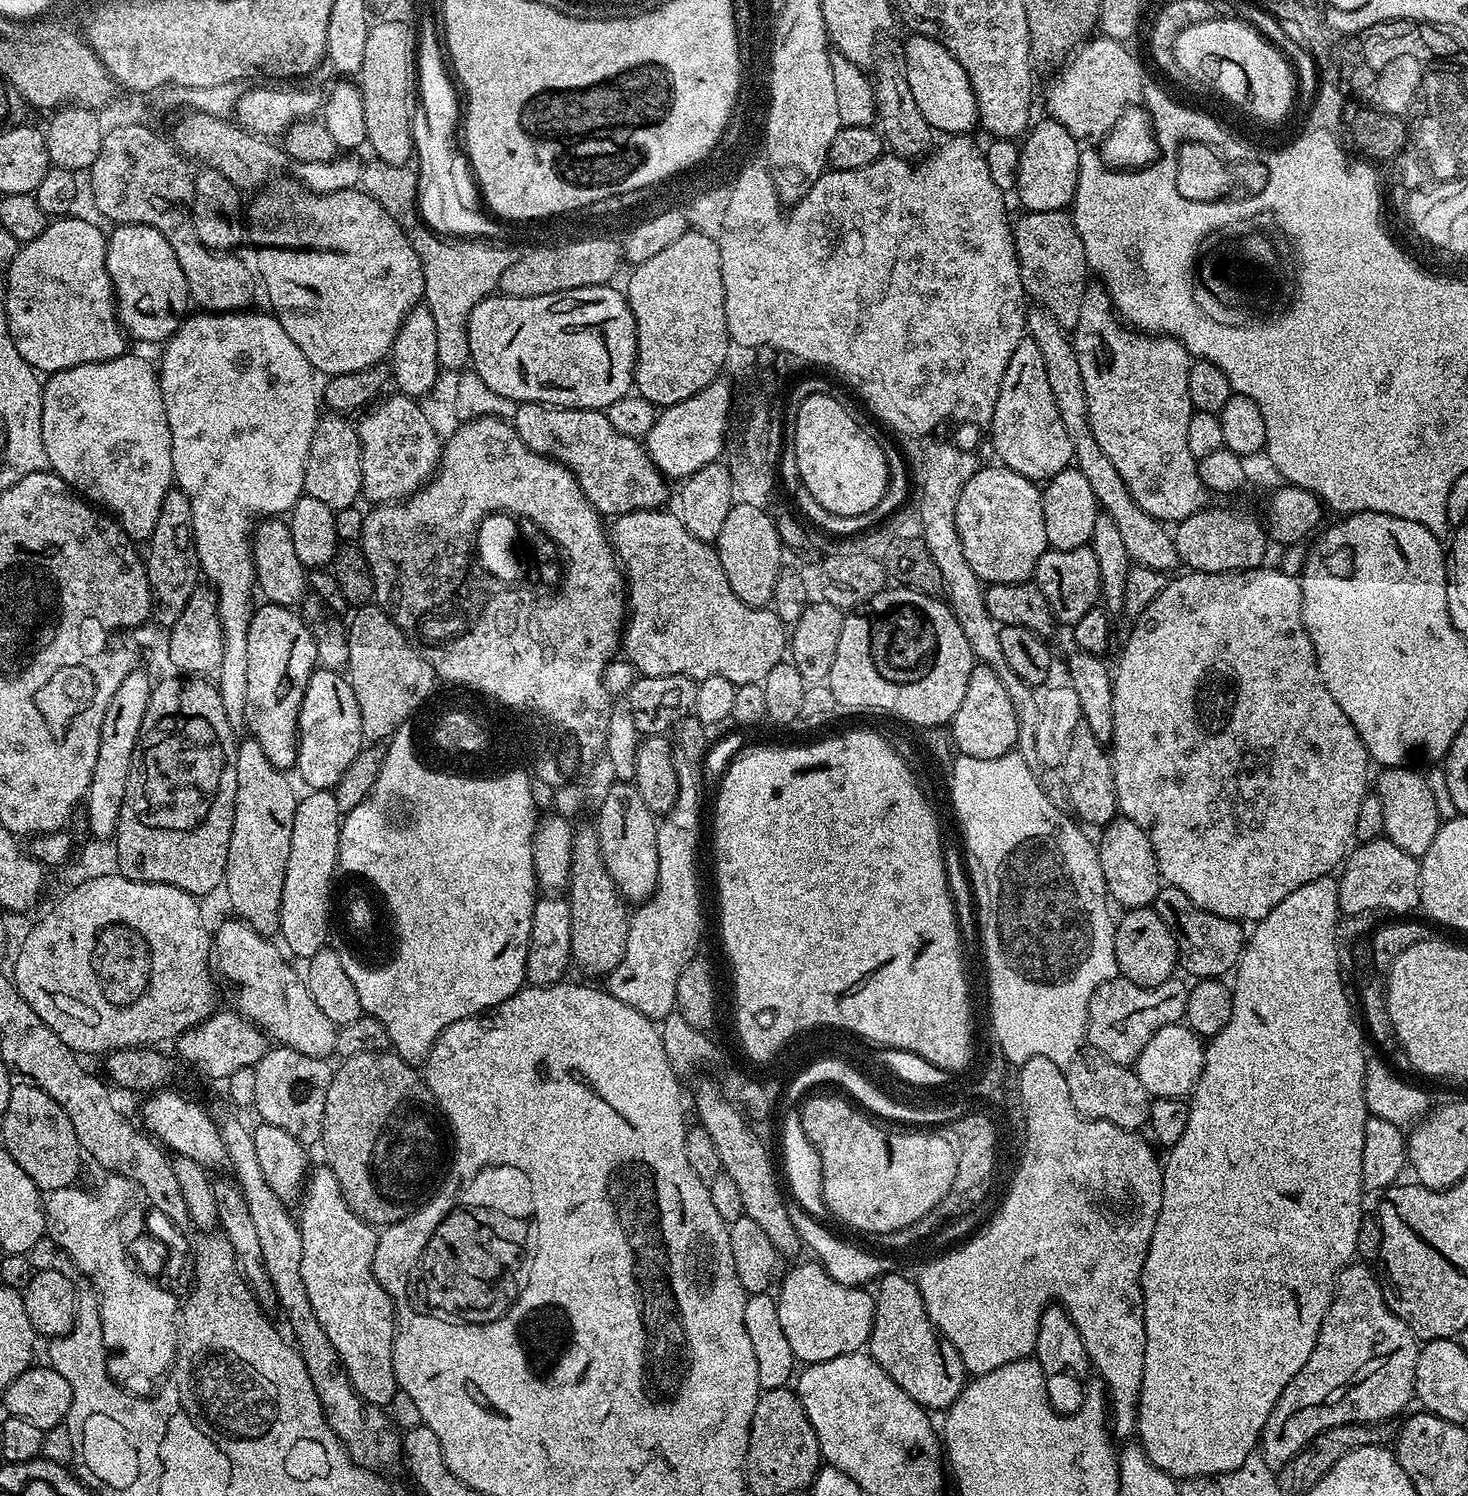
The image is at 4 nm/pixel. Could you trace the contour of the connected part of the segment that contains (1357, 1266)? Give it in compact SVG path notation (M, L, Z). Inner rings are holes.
M1353 1262L1336 1276L1336 1293L1332 1295L1326 1318L1322 1318L1318 1342L1314 1342L1314 1350L1306 1366L1302 1366L1302 1370L1290 1378L1290 1386L1282 1390L1282 1398L1278 1398L1274 1410L1270 1410L1270 1418L1266 1418L1258 1448L1266 1466L1273 1470L1286 1466L1286 1462L1296 1457L1301 1448L1320 1432L1343 1424L1388 1422L1408 1403L1413 1403L1418 1341L1406 1322L1389 1310L1385 1289L1384 1292L1380 1289L1375 1274L1368 1268L1371 1267L1367 1263Z

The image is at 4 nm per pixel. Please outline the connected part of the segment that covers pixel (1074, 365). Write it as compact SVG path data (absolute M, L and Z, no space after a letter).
M1039 306L1031 307L1025 313L1025 327L1030 338L1042 351L1042 360L1046 364L1046 378L1049 379L1050 390L1054 393L1055 406L1058 408L1059 417L1062 418L1067 437L1070 438L1072 444L1075 467L1085 475L1090 488L1094 491L1099 507L1105 515L1114 518L1114 522L1117 523L1129 559L1135 565L1148 567L1158 572L1170 572L1170 569L1179 565L1173 535L1169 531L1166 532L1167 527L1161 521L1154 520L1148 512L1134 503L1133 496L1129 494L1129 488L1122 481L1122 476L1118 474L1110 458L1103 453L1089 426L1085 382L1082 380L1075 345L1057 320Z

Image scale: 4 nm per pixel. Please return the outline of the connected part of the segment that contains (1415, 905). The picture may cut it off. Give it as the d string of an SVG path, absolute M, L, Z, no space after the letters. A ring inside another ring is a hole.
M1386 838L1365 840L1356 847L1351 849L1350 859L1343 865L1338 876L1341 913L1349 916L1358 914L1360 911L1379 913L1382 908L1392 912L1388 914L1415 913L1412 911L1420 908L1419 859L1406 854L1406 850L1394 846L1394 842Z

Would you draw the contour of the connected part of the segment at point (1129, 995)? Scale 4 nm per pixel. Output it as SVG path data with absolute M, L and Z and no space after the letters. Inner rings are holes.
M1123 978L1102 982L1102 986L1098 986L1098 990L1094 990L1088 1003L1087 1043L1104 1054L1110 1062L1127 1066L1135 1065L1142 1050L1146 1050L1146 1042L1150 1042L1150 1038L1154 1038L1154 1034L1158 1034L1158 1030L1162 1030L1162 1026L1184 1020L1188 989L1189 985L1183 984L1179 978L1167 980L1153 988L1143 988Z

